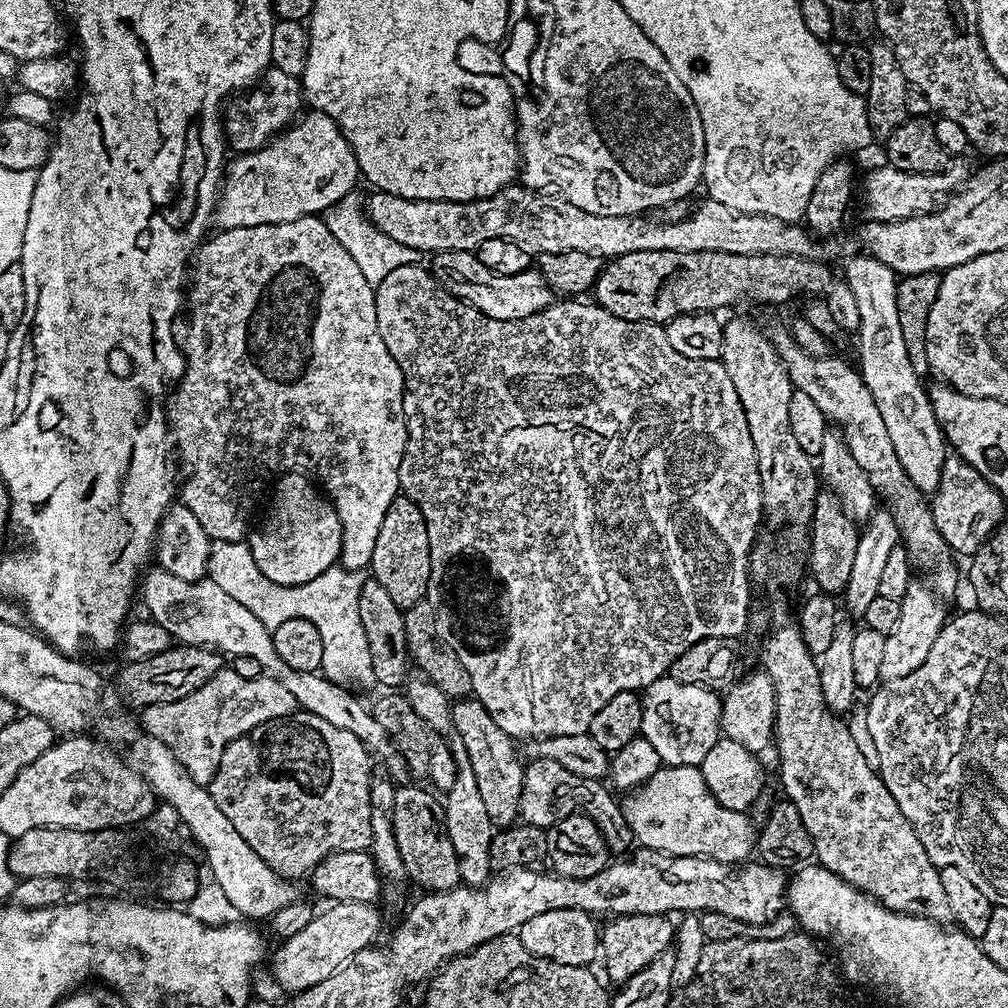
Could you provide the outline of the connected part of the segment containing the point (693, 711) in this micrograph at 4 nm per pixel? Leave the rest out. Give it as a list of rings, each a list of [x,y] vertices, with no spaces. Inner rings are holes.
[[[665,674],[643,693],[642,703],[640,736],[654,746],[665,765],[703,765],[711,757],[715,744],[722,739],[722,700],[713,689],[683,684]]]

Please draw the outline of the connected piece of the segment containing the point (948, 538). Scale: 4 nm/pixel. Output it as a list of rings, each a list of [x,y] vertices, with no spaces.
[[[955,454],[949,455],[945,460],[942,466],[942,478],[938,482],[938,490],[931,493],[930,496],[932,517],[934,526],[938,526],[938,534],[942,534],[942,538],[953,553],[960,555],[961,552],[964,558],[972,557],[991,538],[992,533],[1000,527],[1005,519],[1004,504],[1006,504],[1005,497],[996,492],[994,486],[990,486],[990,482],[986,482],[986,478],[982,478],[982,474],[978,474],[978,470],[974,470],[974,466],[970,466],[970,462],[966,462]]]

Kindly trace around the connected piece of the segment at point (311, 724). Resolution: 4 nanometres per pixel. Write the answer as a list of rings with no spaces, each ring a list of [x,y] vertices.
[[[296,710],[291,716],[262,722],[262,726],[250,730],[246,736],[239,736],[234,742],[230,742],[222,754],[222,760],[218,762],[214,778],[206,787],[208,793],[214,798],[214,802],[218,802],[218,810],[222,810],[222,814],[226,814],[226,818],[230,818],[234,830],[238,830],[238,834],[242,834],[246,846],[250,846],[250,850],[254,850],[254,854],[258,854],[258,858],[262,858],[262,862],[266,862],[266,866],[270,866],[270,870],[277,872],[283,880],[300,882],[303,876],[305,879],[312,869],[322,863],[332,852],[362,852],[365,851],[366,842],[371,841],[372,803],[368,797],[366,776],[364,780],[364,756],[366,757],[366,749],[362,746],[362,742],[358,742],[358,738],[354,738],[354,734],[334,726],[333,723],[326,722],[326,719],[320,718],[318,714]]]

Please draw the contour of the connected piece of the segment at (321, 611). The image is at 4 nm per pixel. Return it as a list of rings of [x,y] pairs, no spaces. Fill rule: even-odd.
[[[212,541],[207,573],[222,590],[226,591],[226,594],[238,598],[240,603],[270,631],[277,629],[282,622],[290,618],[302,617],[314,622],[314,626],[318,626],[318,634],[322,634],[320,672],[328,668],[322,674],[326,679],[336,676],[334,683],[353,687],[372,686],[375,683],[366,632],[358,613],[359,595],[368,579],[366,570],[354,571],[334,566],[320,574],[317,580],[307,583],[307,587],[278,590],[266,584],[254,567],[253,554],[245,543]],[[250,576],[254,578],[252,582]]]

